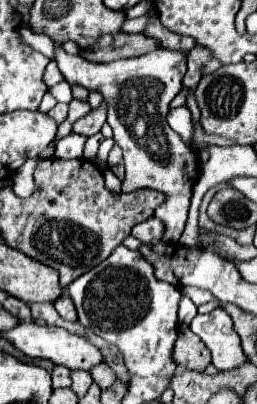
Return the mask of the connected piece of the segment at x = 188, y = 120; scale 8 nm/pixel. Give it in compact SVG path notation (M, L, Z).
M186 106L170 110L170 114L168 114L168 124L176 130L176 134L182 136L182 142L186 142L186 146L198 150L198 146L196 146L196 142L194 142L194 138L192 138L192 136L194 136L192 114L190 114L190 110L188 110Z

